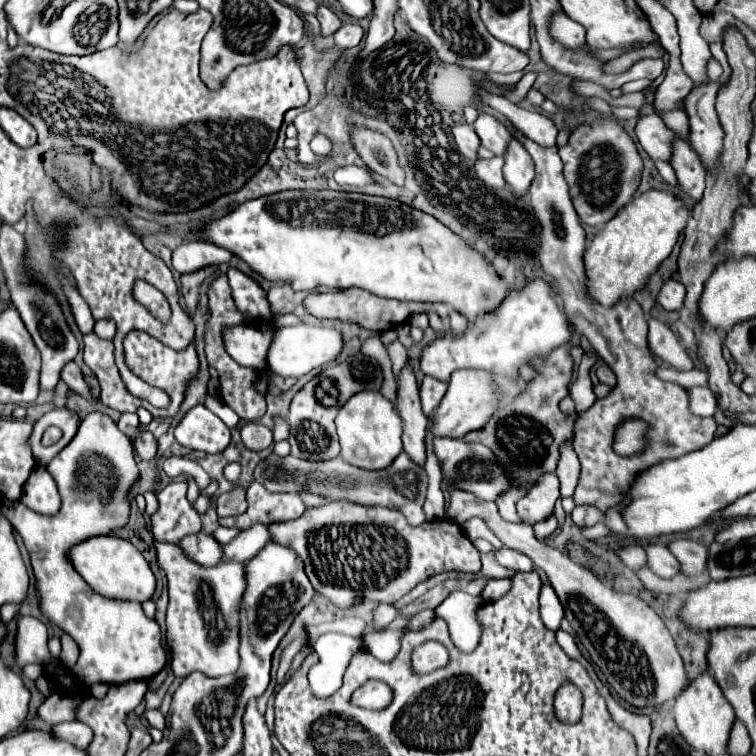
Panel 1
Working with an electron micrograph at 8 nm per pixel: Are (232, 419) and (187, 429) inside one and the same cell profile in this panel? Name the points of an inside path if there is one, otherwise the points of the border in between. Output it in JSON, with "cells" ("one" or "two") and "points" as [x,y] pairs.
{"cells":"two","points":[[205,404],[206,408],[209,408],[231,429]]}

